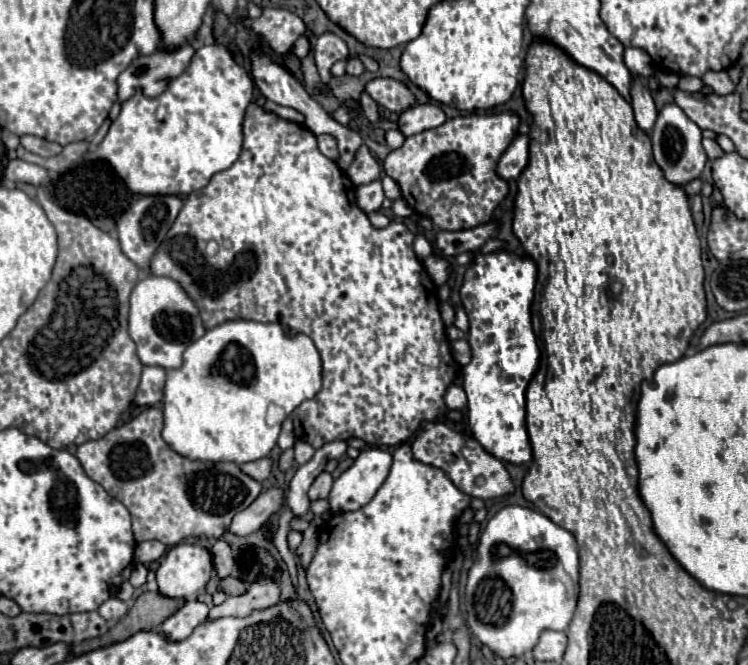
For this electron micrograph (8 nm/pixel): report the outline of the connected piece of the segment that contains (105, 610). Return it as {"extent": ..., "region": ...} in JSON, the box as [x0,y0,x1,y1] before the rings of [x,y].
{"extent":[98,597,128,619],"region":[[[110,597],[108,601],[104,601],[98,609],[98,613],[104,619],[112,619],[112,617],[124,617],[128,613],[128,605],[124,601],[120,601],[118,597]]]}

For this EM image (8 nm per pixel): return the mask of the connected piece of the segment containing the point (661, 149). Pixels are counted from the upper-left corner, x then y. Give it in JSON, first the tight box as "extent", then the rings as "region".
{"extent":[650,103,706,185],"region":[[[666,103],[658,111],[658,119],[652,127],[650,139],[654,147],[654,159],[660,169],[664,169],[664,175],[670,183],[686,185],[690,179],[700,177],[706,163],[706,151],[702,149],[702,129],[694,121],[690,121],[676,103]]]}

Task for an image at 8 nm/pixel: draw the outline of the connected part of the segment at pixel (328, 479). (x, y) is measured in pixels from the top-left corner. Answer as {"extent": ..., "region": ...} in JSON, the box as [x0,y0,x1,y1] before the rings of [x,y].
{"extent":[308,471,334,501],"region":[[[322,471],[322,473],[316,477],[316,481],[314,481],[314,485],[310,487],[310,491],[308,491],[310,501],[326,499],[328,493],[330,493],[330,489],[332,489],[332,481],[334,481],[332,475],[330,475],[328,471]]]}

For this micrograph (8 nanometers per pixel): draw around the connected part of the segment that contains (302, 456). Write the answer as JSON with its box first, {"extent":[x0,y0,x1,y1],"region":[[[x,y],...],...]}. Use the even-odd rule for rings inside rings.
{"extent":[294,441,314,465],"region":[[[298,441],[298,443],[294,445],[294,459],[296,459],[298,465],[304,465],[312,455],[314,455],[314,449],[312,449],[310,443]]]}

